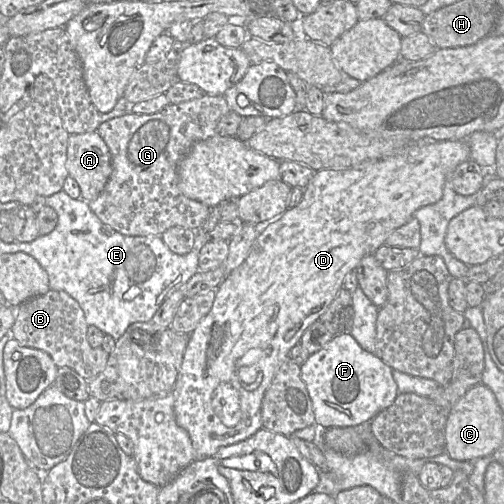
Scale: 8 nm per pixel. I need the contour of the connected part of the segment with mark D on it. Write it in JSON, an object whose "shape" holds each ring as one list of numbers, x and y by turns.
{"shape":[[446,140,427,142,423,146,408,149,407,152,378,161,367,161,351,168,340,170,325,169,314,173,311,181,304,189,301,202,291,209,288,208,277,221,269,224,257,236,245,261,228,274,216,289,215,300,210,312,189,335,189,342,184,352,172,394,174,396,176,423,189,434,193,448,197,454,197,459,212,457,221,447,246,440,262,428,261,405,265,391,271,384,279,366,286,358,289,358,290,350,296,344,300,343,301,337,306,329,321,317,343,288,343,281,346,274,355,270,364,257,374,255,380,246,385,245,388,236,395,229,406,224,413,217,416,210,438,202,443,196,445,182,451,179,452,172,458,165,469,159,470,147,466,140]]}

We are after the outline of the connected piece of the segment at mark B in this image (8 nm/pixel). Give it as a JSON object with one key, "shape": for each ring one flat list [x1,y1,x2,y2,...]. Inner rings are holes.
{"shape":[[50,289,44,295,30,299,15,309,15,322,10,332,21,346,46,352,58,368,71,368,90,381,105,369,109,353,101,347,90,346,87,328,84,312,78,302,64,291]]}

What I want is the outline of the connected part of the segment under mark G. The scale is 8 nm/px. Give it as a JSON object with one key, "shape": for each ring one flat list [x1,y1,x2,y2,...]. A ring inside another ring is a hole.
{"shape":[[204,94,198,99,168,104,154,114,130,113,101,123,96,132,110,150,112,173,100,195,88,202,90,209,102,223,128,236,161,236,167,229,175,226,199,229,209,216,211,208,182,194,178,188,178,164,194,144,216,135,220,119,229,111,223,96]]}

